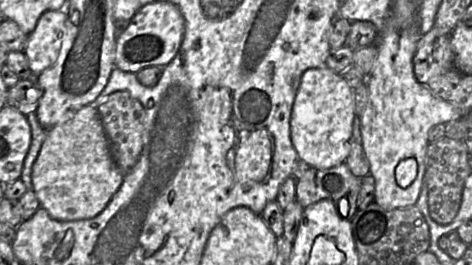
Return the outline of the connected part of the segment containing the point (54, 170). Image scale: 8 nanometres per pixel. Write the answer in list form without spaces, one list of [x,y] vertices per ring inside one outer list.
[[[91,105],[79,109],[69,121],[47,129],[39,154],[32,168],[32,188],[49,215],[58,221],[77,221],[92,219],[100,214],[123,182],[124,173],[114,160],[108,137],[105,133],[100,114]]]

